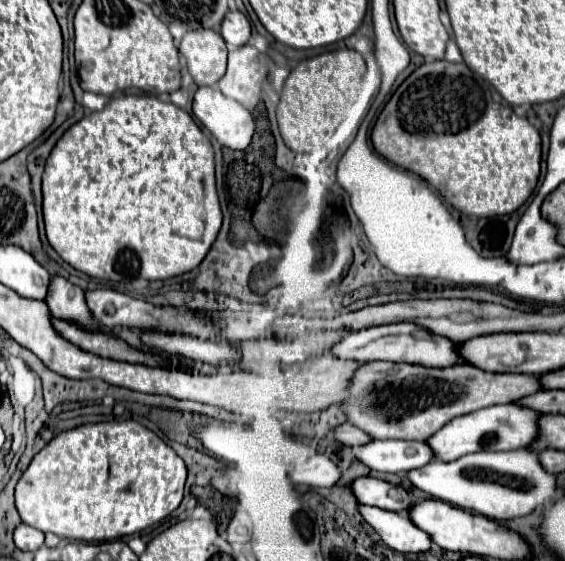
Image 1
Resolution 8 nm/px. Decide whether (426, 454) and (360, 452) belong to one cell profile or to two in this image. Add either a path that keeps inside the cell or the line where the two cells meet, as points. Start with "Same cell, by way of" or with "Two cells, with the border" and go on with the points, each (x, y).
Same cell, by way of (407, 463), (376, 460)

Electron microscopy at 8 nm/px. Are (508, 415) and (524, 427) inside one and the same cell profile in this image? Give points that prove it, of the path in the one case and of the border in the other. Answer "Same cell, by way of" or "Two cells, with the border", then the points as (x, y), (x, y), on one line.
Same cell, by way of (517, 421)

